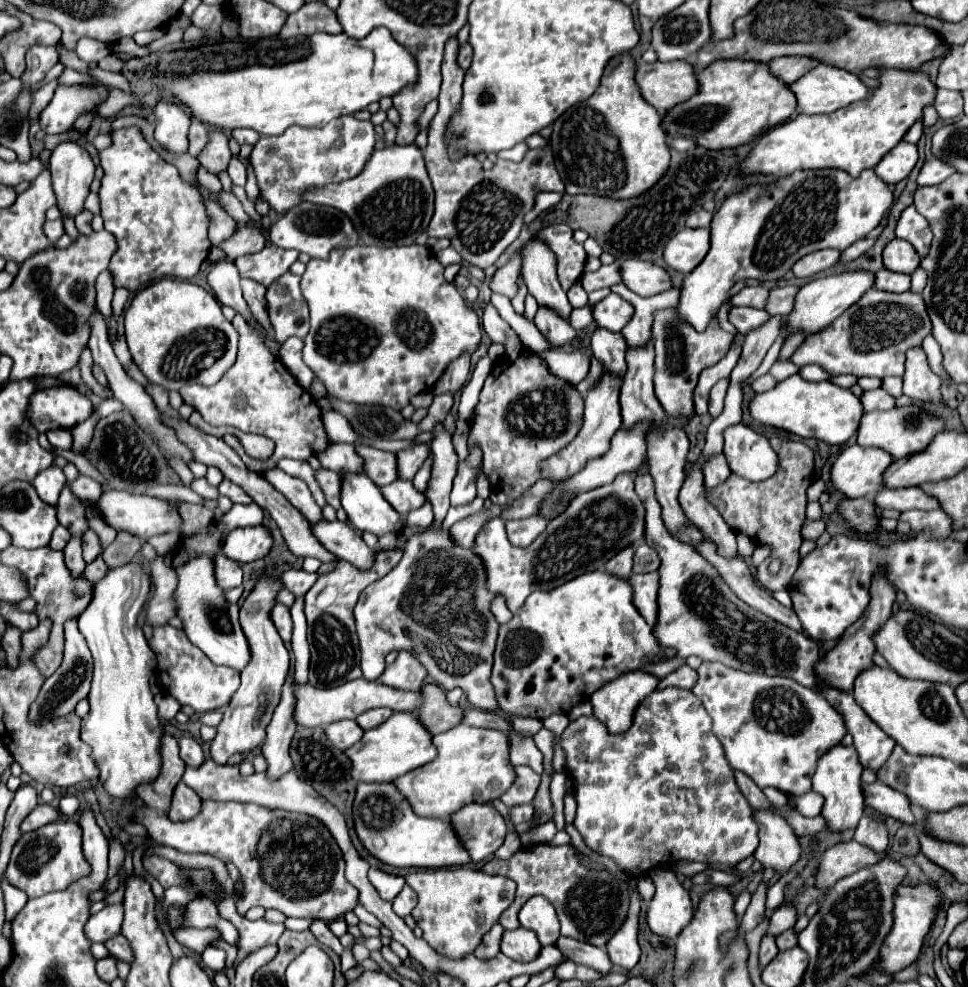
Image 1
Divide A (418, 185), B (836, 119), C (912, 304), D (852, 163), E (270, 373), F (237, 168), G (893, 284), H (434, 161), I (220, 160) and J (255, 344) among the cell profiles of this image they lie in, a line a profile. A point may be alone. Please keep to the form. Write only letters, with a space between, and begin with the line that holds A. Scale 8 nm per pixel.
A
B D
C
E J
F
G
H
I

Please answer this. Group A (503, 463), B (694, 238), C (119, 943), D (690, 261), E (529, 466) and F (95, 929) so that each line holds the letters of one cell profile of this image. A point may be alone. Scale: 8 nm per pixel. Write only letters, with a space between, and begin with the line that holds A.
A E
B D
C
F

